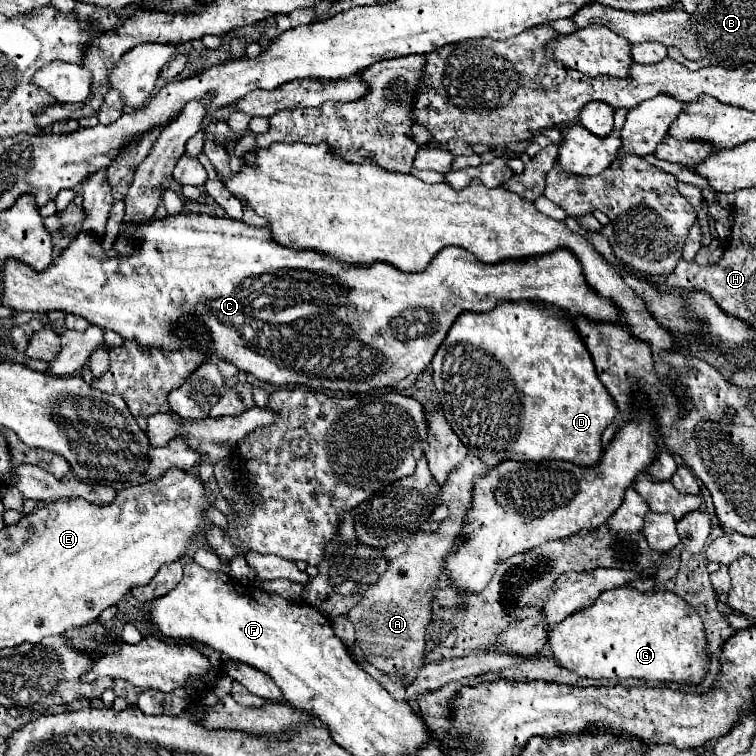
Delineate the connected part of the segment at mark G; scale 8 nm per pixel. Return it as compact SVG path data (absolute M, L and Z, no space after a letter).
M631 587L607 589L589 607L551 627L547 649L559 667L595 679L639 677L699 683L707 669L703 623L693 607L669 591L649 595Z

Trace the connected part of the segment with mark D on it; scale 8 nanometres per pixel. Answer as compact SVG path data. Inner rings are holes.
M515 301L499 303L487 313L463 311L437 349L431 367L445 419L461 443L489 467L507 459L561 459L577 465L599 463L601 435L613 423L617 405L599 381L591 353L579 331L559 307L543 301Z

